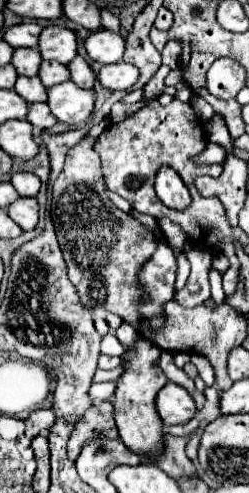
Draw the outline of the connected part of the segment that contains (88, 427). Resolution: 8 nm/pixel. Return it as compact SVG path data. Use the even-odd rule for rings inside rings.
M103 401L93 405L85 415L75 423L71 439L67 443L67 453L71 461L77 461L85 443L97 437L113 437L117 439L117 427L113 421L113 405L111 401Z

